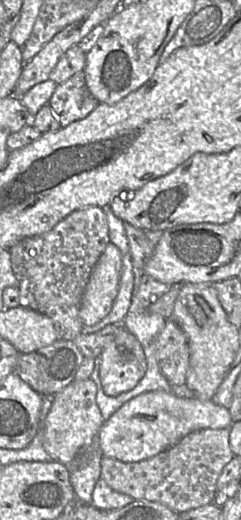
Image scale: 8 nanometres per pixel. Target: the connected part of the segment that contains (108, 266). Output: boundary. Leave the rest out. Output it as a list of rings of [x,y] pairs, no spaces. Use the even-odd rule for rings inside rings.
[[[112,243],[107,244],[82,295],[79,317],[83,326],[95,325],[110,312],[117,296],[121,269],[120,250]]]

